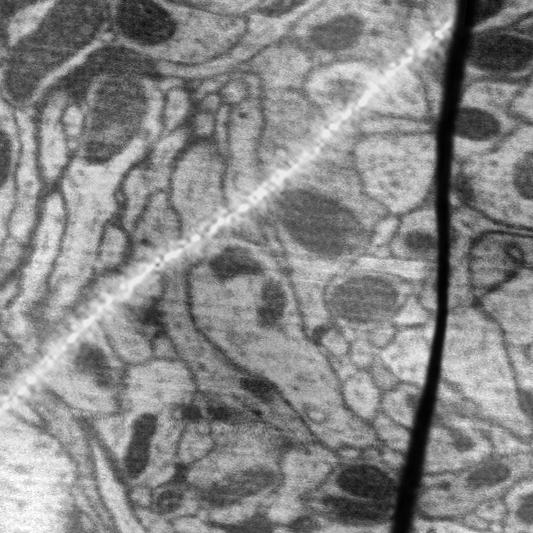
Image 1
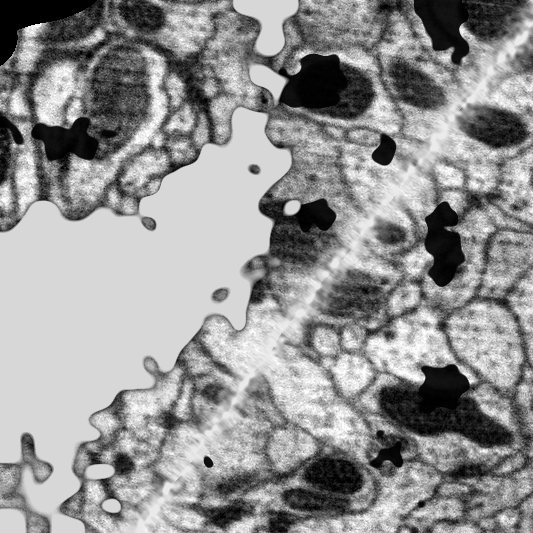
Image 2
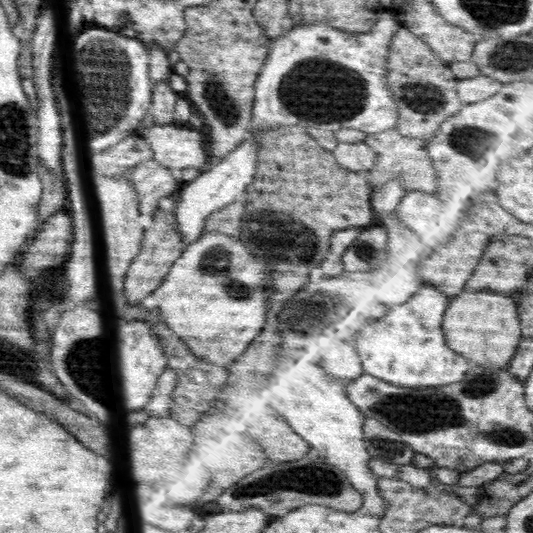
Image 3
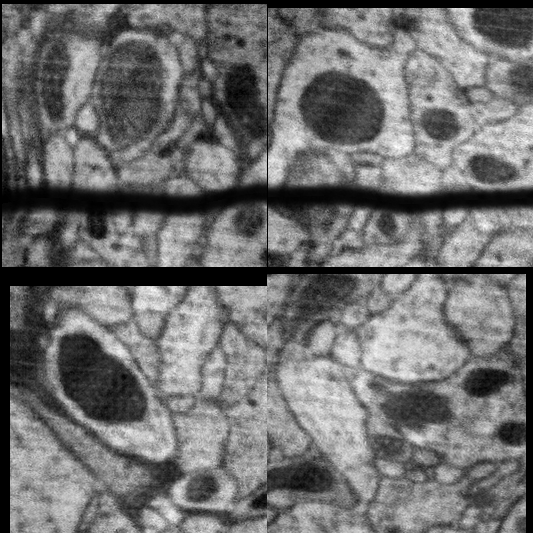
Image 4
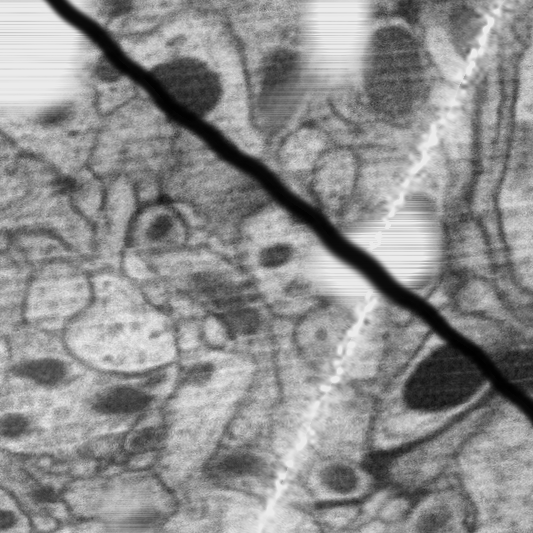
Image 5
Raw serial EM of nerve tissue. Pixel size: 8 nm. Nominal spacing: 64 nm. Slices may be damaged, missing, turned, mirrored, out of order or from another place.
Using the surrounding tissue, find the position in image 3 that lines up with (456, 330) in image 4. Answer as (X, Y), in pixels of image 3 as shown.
(459, 334)

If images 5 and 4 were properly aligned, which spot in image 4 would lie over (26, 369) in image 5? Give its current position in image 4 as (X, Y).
(509, 377)

